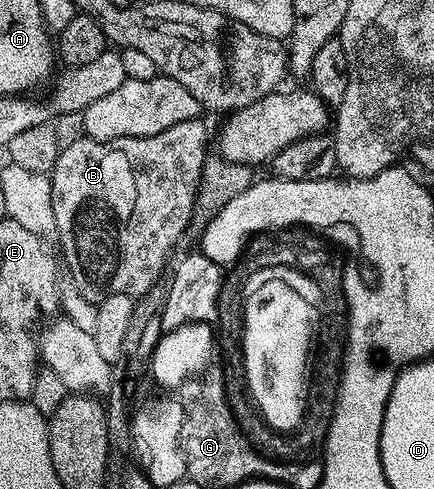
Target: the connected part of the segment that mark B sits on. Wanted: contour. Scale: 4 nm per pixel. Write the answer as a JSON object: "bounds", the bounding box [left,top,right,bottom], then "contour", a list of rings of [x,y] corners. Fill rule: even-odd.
{"bounds":[49,117,211,303],"contour":[[[198,117],[188,119],[171,129],[163,129],[163,133],[155,133],[151,137],[127,137],[126,139],[112,139],[111,141],[99,141],[88,137],[73,139],[70,143],[66,142],[61,148],[59,157],[55,161],[53,170],[49,175],[51,181],[51,201],[55,209],[55,239],[61,242],[60,254],[63,256],[63,263],[69,266],[69,275],[72,286],[87,297],[87,301],[92,303],[102,303],[107,297],[112,295],[132,295],[140,297],[154,287],[162,278],[161,274],[165,271],[165,262],[169,259],[169,254],[177,247],[177,242],[181,238],[186,238],[189,230],[189,222],[193,219],[193,207],[197,204],[197,191],[201,188],[201,174],[205,169],[207,150],[205,146],[210,146],[211,135],[205,128],[204,118]]]}

